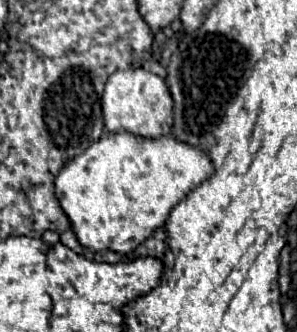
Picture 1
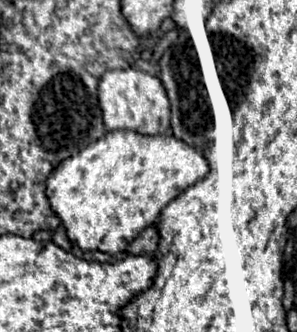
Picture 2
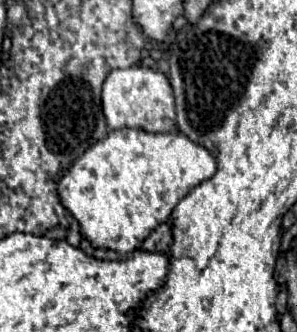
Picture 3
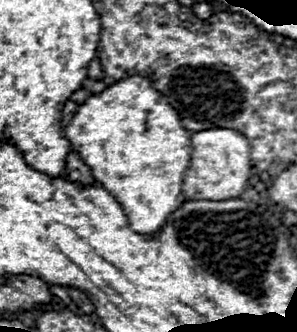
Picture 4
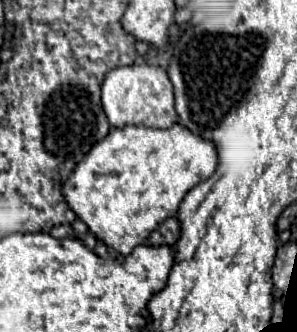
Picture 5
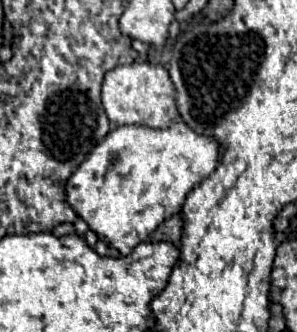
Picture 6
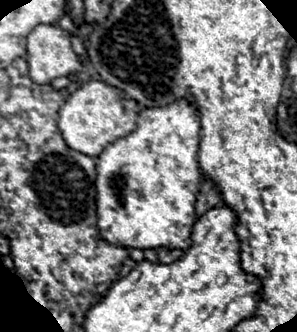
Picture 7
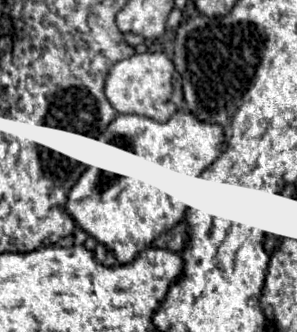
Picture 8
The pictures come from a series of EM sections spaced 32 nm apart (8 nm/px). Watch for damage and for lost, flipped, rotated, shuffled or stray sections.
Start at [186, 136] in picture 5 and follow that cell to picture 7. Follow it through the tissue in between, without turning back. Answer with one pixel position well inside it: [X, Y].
[147, 183]

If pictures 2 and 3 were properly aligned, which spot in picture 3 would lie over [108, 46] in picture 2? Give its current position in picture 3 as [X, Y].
[121, 45]

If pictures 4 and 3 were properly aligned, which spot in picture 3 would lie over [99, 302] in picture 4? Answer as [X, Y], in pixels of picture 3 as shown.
[290, 197]

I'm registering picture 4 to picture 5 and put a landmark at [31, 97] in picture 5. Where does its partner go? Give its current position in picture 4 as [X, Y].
[232, 59]

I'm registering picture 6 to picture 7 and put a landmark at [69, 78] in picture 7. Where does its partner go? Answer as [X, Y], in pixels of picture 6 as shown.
[145, 48]

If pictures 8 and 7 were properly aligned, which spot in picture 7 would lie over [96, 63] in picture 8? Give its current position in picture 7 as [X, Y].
[44, 128]

